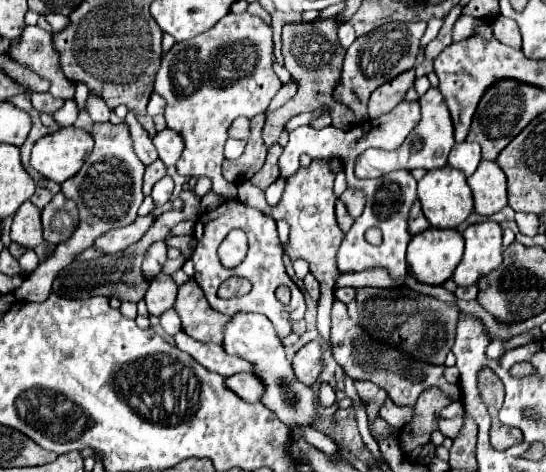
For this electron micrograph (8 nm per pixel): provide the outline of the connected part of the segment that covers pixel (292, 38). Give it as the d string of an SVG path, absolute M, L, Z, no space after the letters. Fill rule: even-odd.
M316 19L312 23L306 21L296 21L296 23L286 23L282 29L282 55L284 55L284 67L290 71L292 79L298 85L296 95L282 105L280 109L276 109L274 113L266 113L266 125L262 129L262 139L267 149L278 142L280 133L282 133L282 125L298 115L298 113L312 113L320 107L328 107L328 113L332 115L332 125L338 129L348 129L356 123L352 111L348 111L342 103L336 103L332 99L332 87L336 87L340 71L342 71L342 63L344 63L344 53L346 49L340 45L338 35L336 35L336 19Z

